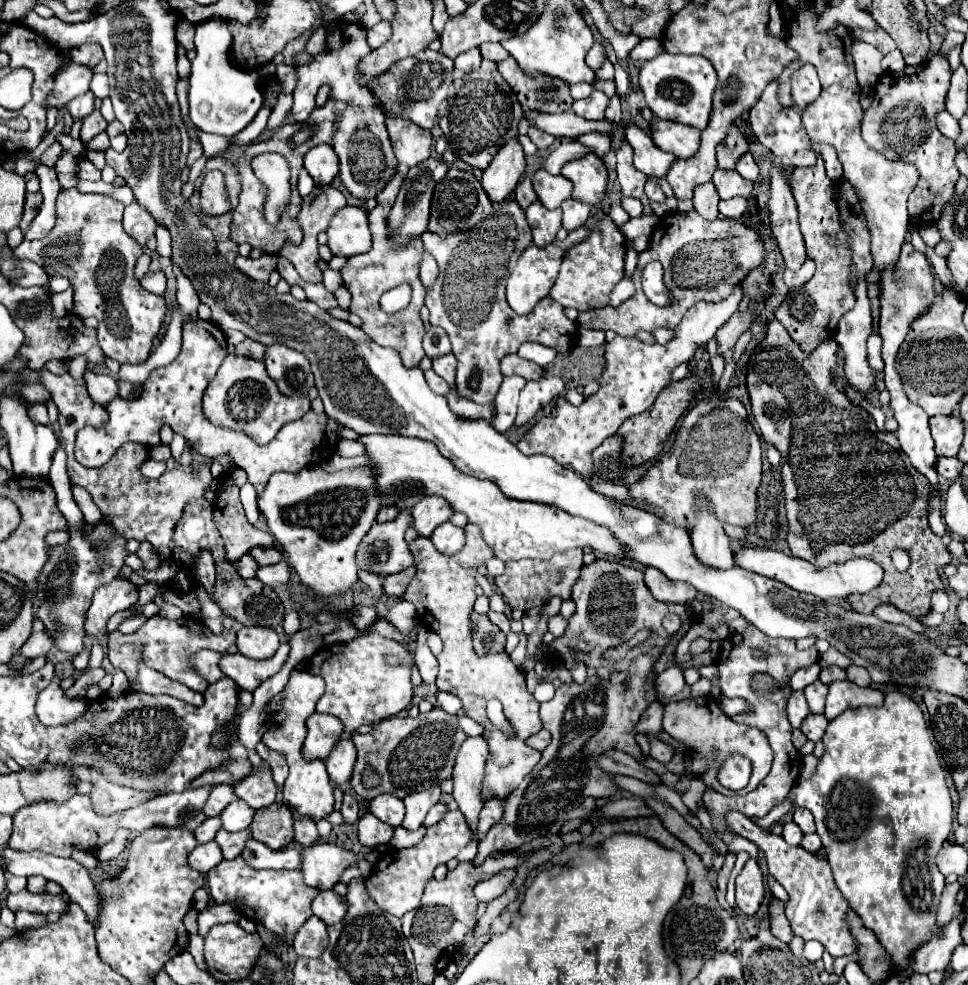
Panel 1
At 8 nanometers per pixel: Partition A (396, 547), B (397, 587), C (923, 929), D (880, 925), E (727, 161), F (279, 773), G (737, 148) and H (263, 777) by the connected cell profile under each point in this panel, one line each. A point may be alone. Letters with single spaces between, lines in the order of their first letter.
A
B
C D
E G
F
H

